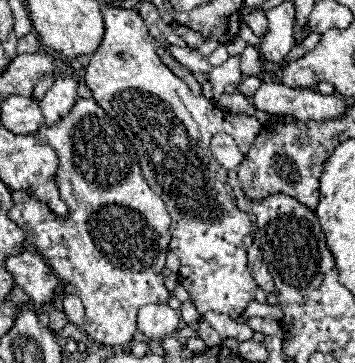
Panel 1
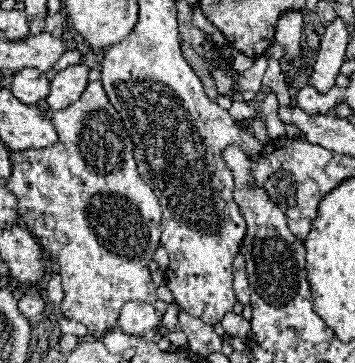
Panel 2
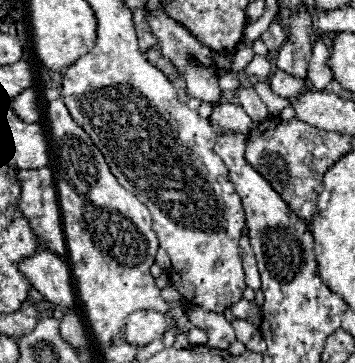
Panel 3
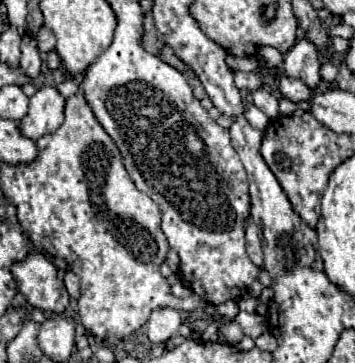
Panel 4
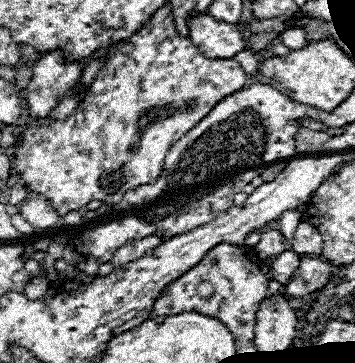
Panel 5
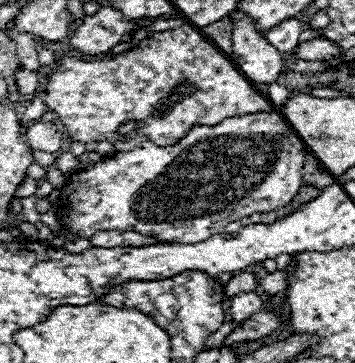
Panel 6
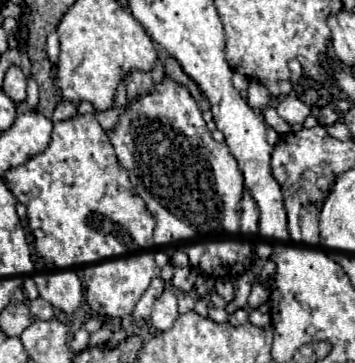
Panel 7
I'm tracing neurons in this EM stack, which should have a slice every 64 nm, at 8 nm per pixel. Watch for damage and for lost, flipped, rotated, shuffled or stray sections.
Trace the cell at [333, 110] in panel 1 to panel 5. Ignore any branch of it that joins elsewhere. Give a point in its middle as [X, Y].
[275, 321]

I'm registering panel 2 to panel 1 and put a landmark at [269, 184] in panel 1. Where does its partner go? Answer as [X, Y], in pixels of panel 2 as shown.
[264, 200]

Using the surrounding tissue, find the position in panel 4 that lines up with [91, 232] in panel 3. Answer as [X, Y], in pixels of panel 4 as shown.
[102, 230]

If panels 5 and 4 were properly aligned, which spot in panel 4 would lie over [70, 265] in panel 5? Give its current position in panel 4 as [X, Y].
[254, 303]

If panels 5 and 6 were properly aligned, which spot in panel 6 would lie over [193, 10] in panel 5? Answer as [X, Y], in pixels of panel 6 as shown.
[249, 31]

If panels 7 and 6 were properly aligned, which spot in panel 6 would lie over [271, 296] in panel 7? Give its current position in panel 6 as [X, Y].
[30, 245]

